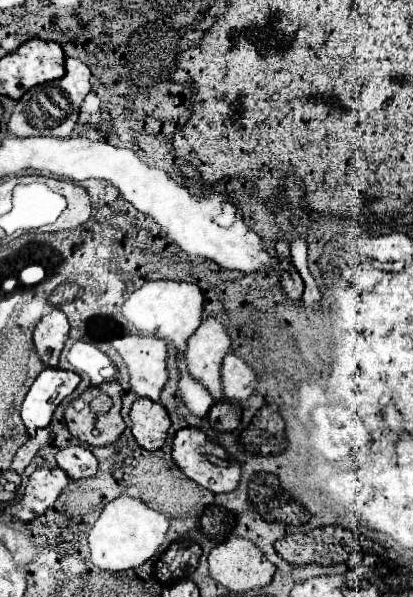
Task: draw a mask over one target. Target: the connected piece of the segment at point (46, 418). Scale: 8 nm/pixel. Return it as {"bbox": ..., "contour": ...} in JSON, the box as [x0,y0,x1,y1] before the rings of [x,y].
{"bbox":[21,368,81,436],"contour":[[[45,368],[35,378],[21,406],[21,420],[29,436],[39,428],[49,426],[57,404],[75,390],[79,380],[81,378],[75,372],[59,368]]]}

